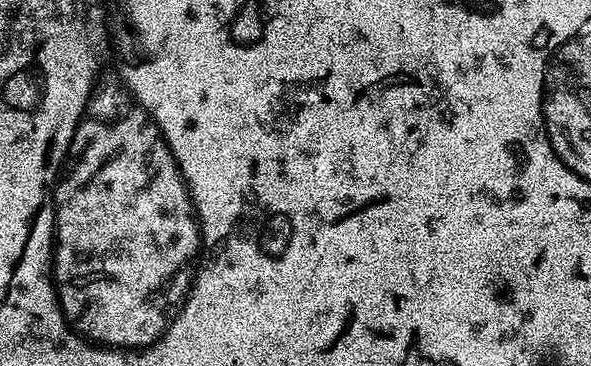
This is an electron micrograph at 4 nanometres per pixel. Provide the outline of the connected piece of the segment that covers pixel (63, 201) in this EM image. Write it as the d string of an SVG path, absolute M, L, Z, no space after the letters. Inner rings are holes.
M120 82L105 83L96 88L85 104L85 114L77 123L73 140L69 142L69 154L65 157L63 174L58 178L53 189L53 226L55 228L55 242L51 260L51 278L53 286L57 288L57 300L69 326L84 337L88 342L102 347L116 347L118 349L140 349L150 347L160 339L161 334L169 327L173 316L177 314L189 288L193 285L195 264L202 254L201 224L197 222L197 212L193 210L193 199L189 189L185 186L185 178L177 168L175 157L161 136L157 122L144 111L137 100L129 94ZM97 111L125 111L114 123L100 123Z

